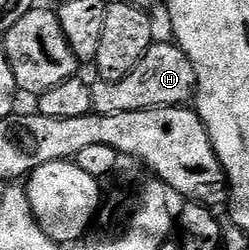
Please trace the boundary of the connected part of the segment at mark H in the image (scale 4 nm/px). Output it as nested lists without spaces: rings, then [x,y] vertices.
[[[159,39],[152,43],[149,51],[145,51],[141,63],[137,63],[137,67],[133,67],[133,71],[129,71],[129,75],[125,75],[125,79],[117,79],[116,81],[96,80],[97,83],[94,82],[91,85],[94,112],[101,115],[121,115],[125,111],[145,111],[146,109],[173,107],[174,105],[186,106],[195,96],[193,63],[189,63],[189,55],[185,55],[183,49],[170,40],[167,41]]]

